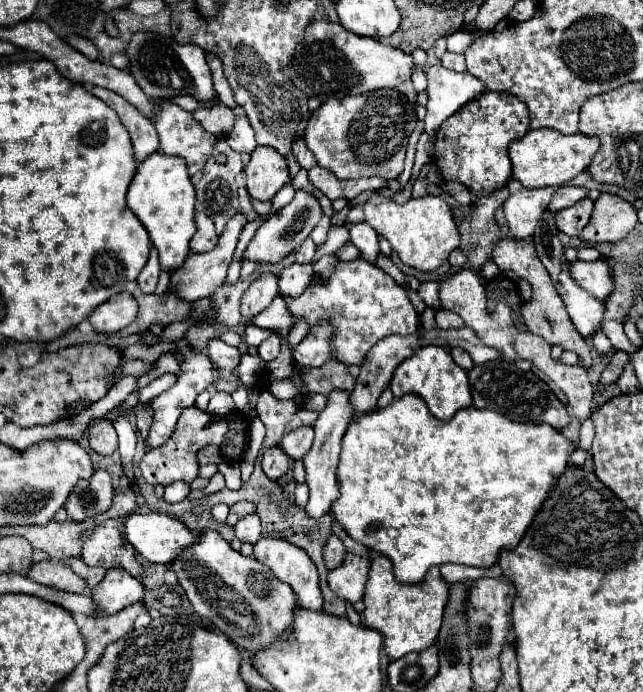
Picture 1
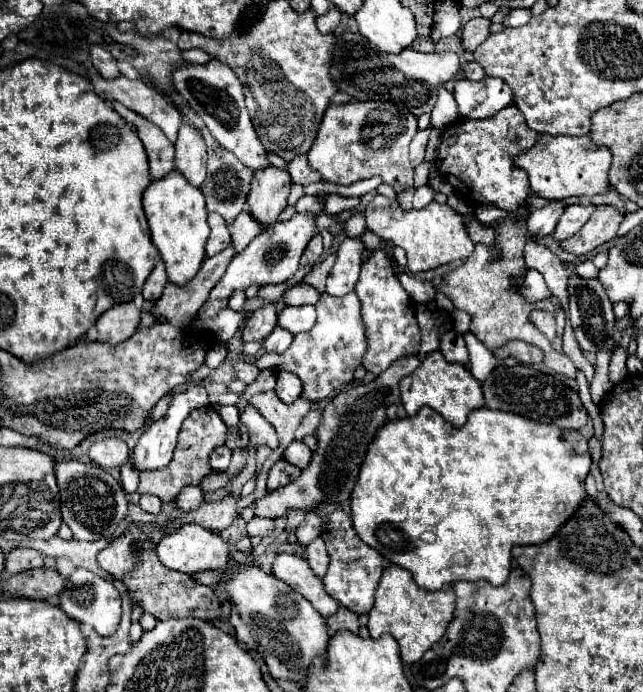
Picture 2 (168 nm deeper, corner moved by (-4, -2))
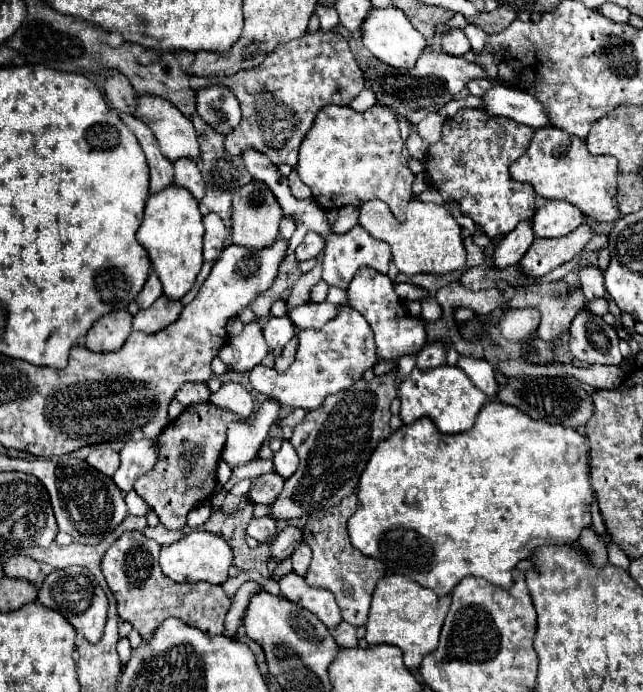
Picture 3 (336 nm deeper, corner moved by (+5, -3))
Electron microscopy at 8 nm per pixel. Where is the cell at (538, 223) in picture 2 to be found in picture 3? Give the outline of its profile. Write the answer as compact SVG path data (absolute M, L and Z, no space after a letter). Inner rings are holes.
M521 221L511 233L507 233L501 243L497 243L493 251L493 269L507 269L517 265L517 261L525 255L527 247L533 243L535 235L529 221Z

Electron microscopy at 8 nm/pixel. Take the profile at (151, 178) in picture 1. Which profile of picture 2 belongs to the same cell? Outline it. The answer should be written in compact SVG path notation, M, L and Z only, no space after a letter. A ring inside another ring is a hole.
M172 170L172 174L166 174L166 178L160 178L158 182L154 180L150 182L150 186L144 190L142 206L150 226L152 242L166 264L168 280L178 286L186 284L196 276L202 260L206 258L204 244L210 234L210 228L206 222L208 210L204 206L204 196L200 188L190 186L186 178L178 174L178 170Z

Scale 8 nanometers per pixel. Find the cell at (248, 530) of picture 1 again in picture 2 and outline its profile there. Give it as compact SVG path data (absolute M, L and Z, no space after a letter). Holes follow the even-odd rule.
M254 516L254 518L248 522L246 532L248 532L250 538L254 538L254 536L264 538L268 532L272 532L272 528L274 528L274 520L272 520L272 518L256 518L256 516Z

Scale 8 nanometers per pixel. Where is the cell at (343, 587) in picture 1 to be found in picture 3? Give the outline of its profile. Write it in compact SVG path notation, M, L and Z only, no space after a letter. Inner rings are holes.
M353 493L341 499L337 507L315 511L309 515L303 527L303 541L313 549L313 559L305 575L305 581L311 587L329 589L337 599L343 621L351 623L353 627L363 627L369 617L369 605L371 605L371 595L375 591L375 585L381 577L385 577L385 565L365 557L361 551L357 551L351 545L347 535L347 519L355 511L357 511L357 495Z

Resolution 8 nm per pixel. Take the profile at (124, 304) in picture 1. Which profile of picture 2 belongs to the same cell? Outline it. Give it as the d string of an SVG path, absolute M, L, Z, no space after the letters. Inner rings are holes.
M134 302L112 306L96 322L98 340L116 346L128 340L138 328L138 324L140 324L140 310L134 306Z

